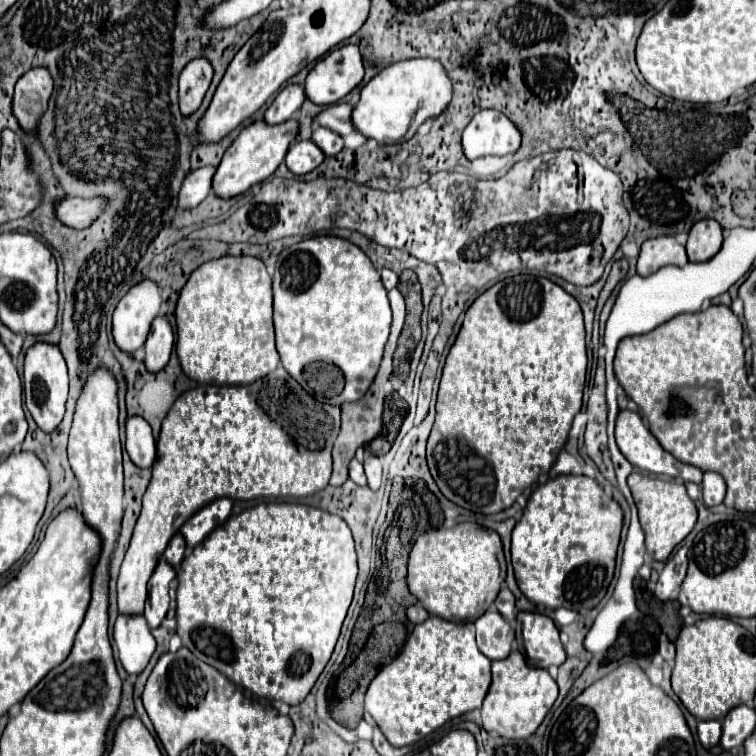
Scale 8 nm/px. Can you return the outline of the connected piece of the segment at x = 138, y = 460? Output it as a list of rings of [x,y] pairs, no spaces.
[[[128,417],[126,421],[126,451],[140,469],[152,467],[156,459],[156,441],[150,425],[142,417]]]

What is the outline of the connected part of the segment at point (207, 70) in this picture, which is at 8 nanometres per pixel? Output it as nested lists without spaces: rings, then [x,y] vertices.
[[[206,59],[190,61],[180,73],[178,105],[182,115],[192,115],[200,105],[212,81],[212,65]]]

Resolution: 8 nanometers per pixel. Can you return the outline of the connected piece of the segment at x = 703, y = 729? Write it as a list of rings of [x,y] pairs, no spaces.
[[[698,721],[698,739],[706,749],[718,745],[720,735],[722,735],[720,721]]]

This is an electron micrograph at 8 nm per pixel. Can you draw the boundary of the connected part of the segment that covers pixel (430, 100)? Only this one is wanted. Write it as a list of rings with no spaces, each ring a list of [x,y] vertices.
[[[420,57],[398,61],[382,69],[374,79],[370,79],[368,85],[362,87],[360,101],[352,113],[352,121],[362,135],[376,139],[378,143],[402,143],[414,137],[414,133],[426,119],[434,119],[442,111],[446,111],[450,99],[452,83],[438,59]]]

